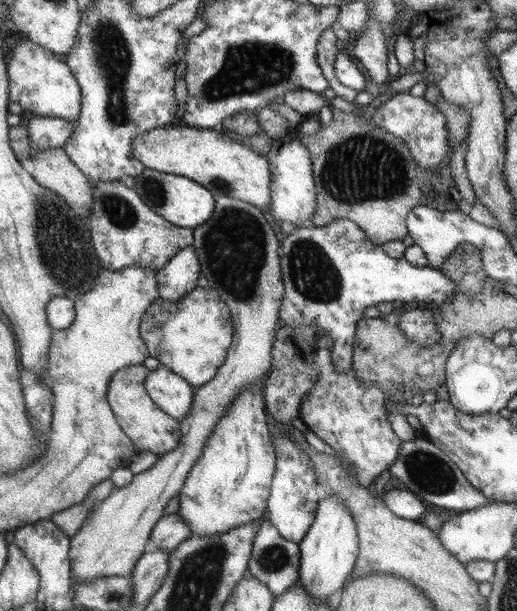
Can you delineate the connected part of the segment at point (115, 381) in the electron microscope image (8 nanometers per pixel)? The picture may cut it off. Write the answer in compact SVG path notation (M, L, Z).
M145 365L124 367L115 374L108 385L107 400L115 412L121 427L132 440L136 448L146 449L150 453L167 454L179 445L182 437L178 419L168 415L147 395L146 379L149 370Z

